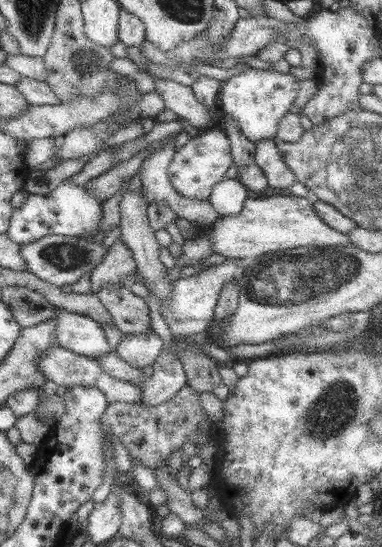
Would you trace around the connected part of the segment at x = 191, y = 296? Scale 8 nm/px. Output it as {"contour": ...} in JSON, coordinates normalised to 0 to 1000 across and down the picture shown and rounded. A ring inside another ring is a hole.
{"contour":[[[592,473],[581,483],[555,484],[508,506],[461,510],[453,528],[432,556],[416,561],[416,574],[440,596],[442,607],[461,612],[508,612],[518,625],[539,620],[542,594],[558,583],[558,565],[565,558],[576,527],[586,517],[618,514],[626,517],[641,486],[623,488]]]}

